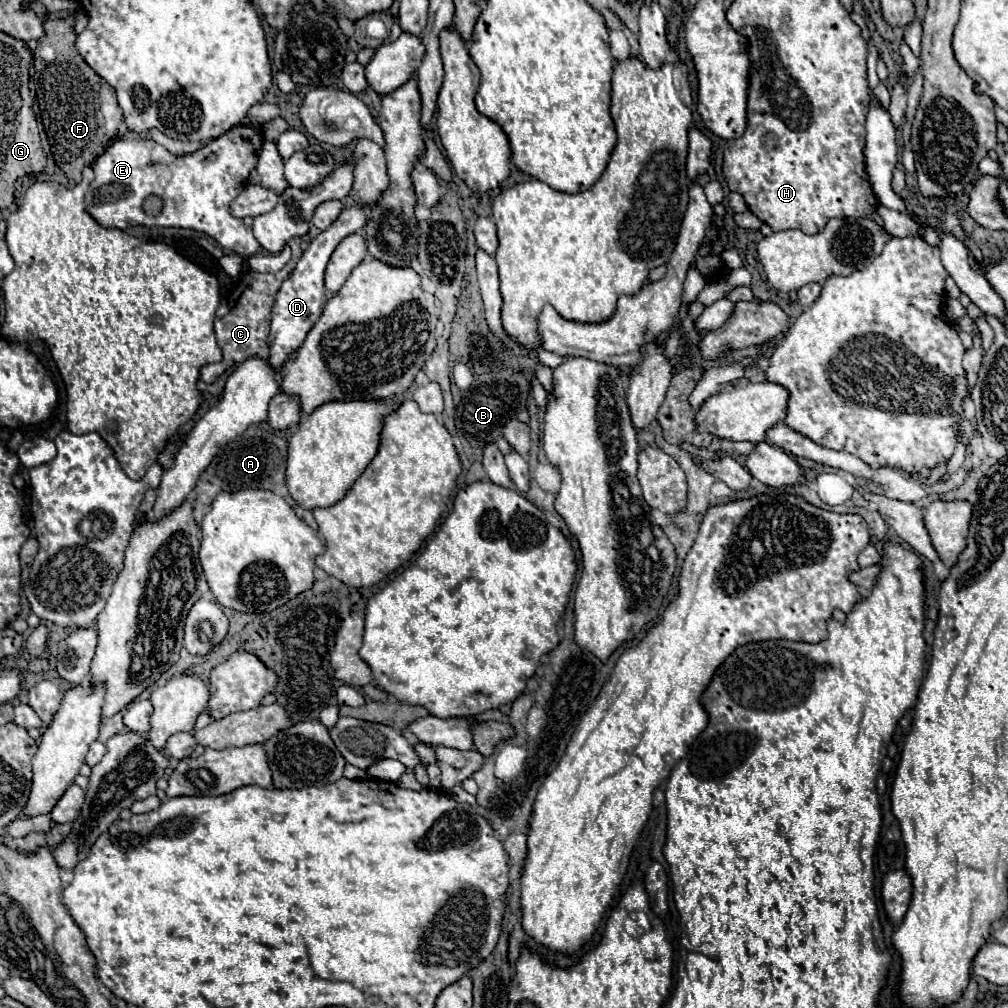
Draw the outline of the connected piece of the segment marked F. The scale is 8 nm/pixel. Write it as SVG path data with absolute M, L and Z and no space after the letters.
M32 3L32 9L42 15L46 29L46 35L38 41L38 47L34 51L34 67L40 73L36 93L44 129L50 139L56 165L66 173L68 179L80 183L82 169L90 165L96 157L100 157L100 153L104 153L110 141L118 135L124 121L122 109L116 101L114 89L102 77L98 77L98 73L78 53L74 33L76 19L72 15L58 21L48 19L42 9L38 11L36 3Z

